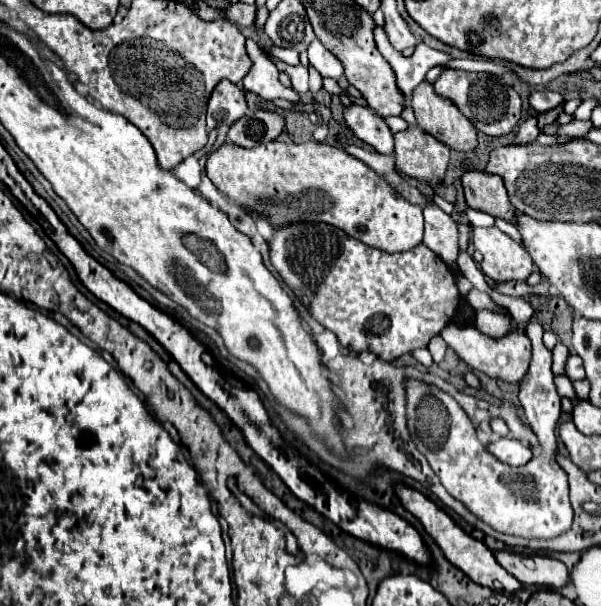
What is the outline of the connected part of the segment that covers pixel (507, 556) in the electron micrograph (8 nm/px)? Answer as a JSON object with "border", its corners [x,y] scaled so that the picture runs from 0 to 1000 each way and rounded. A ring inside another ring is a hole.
{"border":[[[822,909],[825,926],[869,965],[928,972],[945,959],[945,939],[935,926],[912,916],[869,916],[852,909]]]}

